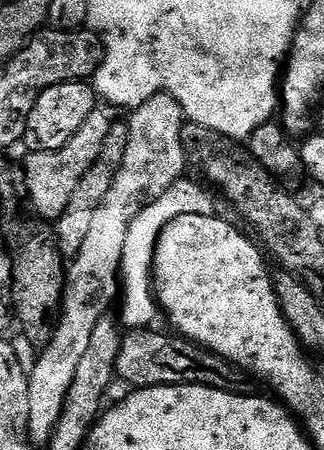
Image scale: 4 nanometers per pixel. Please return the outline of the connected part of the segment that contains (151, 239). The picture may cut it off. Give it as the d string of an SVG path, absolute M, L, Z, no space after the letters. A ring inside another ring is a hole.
M183 177L172 187L166 188L162 195L150 201L132 219L128 227L128 235L124 235L124 251L122 252L122 271L120 274L120 302L122 301L121 324L127 330L149 329L160 317L160 306L156 300L156 282L152 276L154 248L158 246L158 236L168 223L179 215L215 216L214 201L207 191L198 184Z

